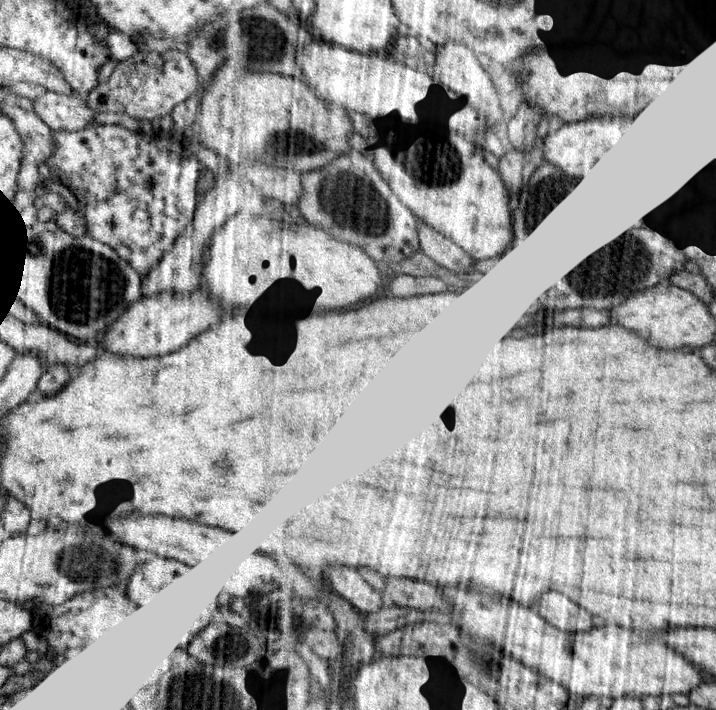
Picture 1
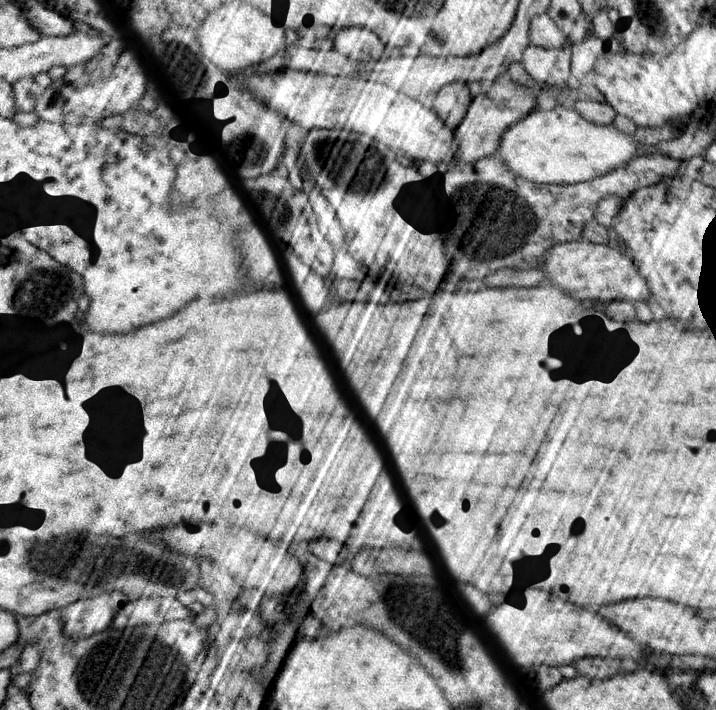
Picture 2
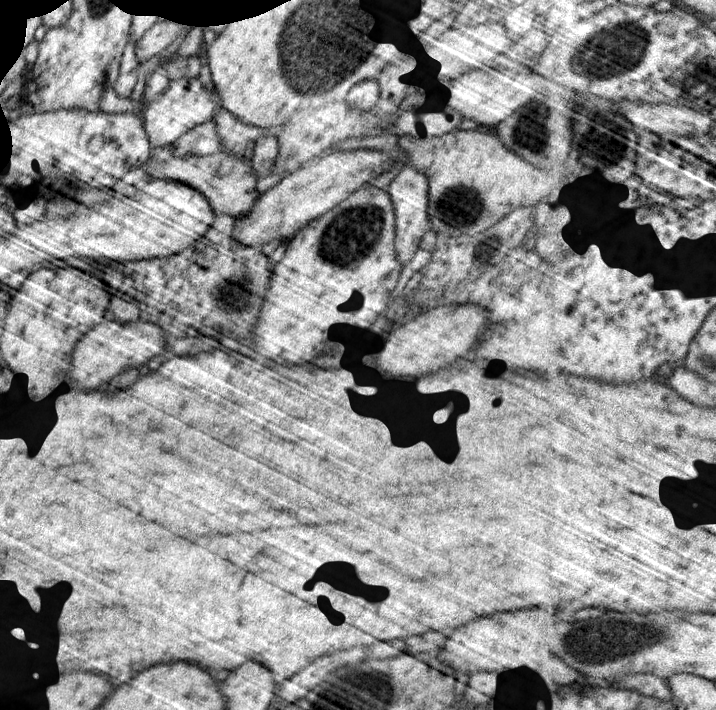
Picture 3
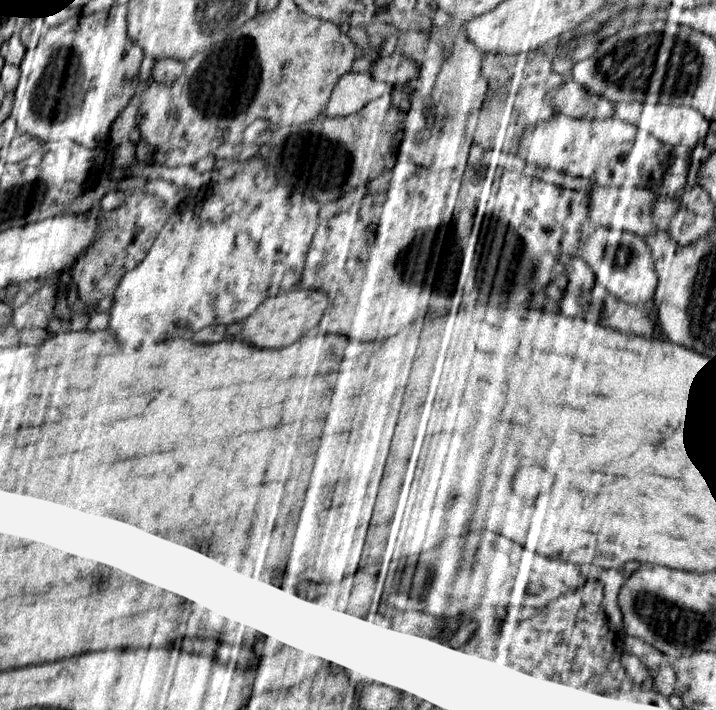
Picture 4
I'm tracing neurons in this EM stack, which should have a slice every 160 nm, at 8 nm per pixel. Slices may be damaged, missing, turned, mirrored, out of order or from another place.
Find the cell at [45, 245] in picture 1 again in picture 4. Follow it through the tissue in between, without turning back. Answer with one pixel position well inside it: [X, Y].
[623, 263]

